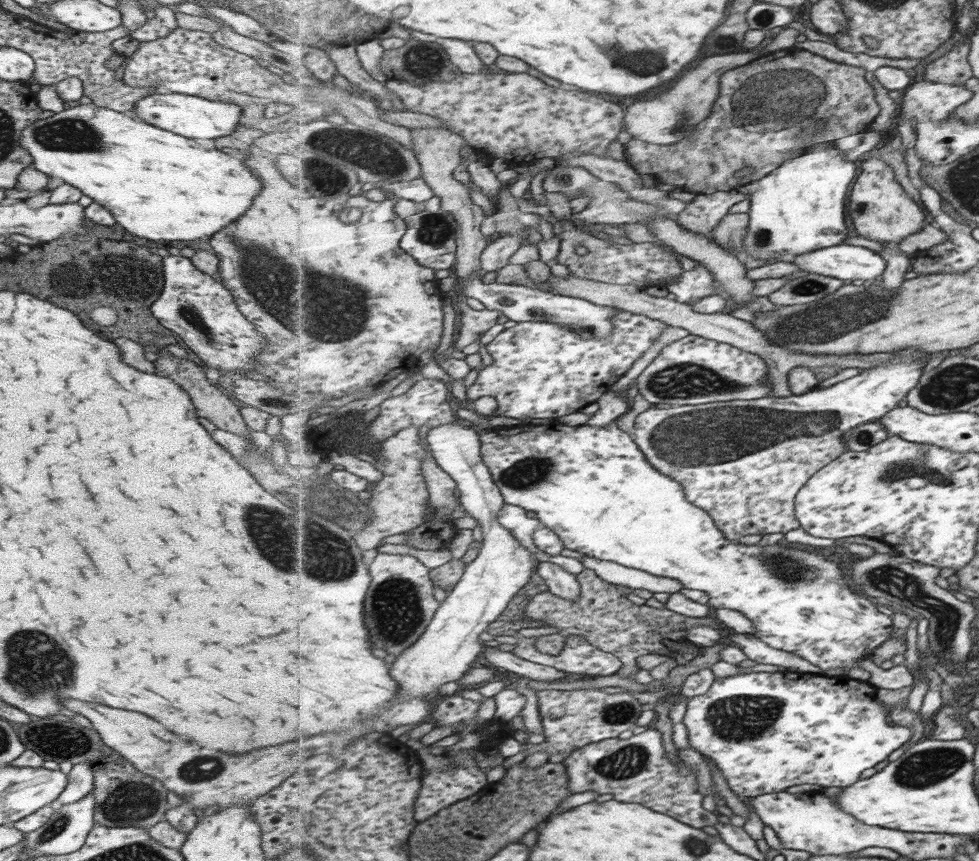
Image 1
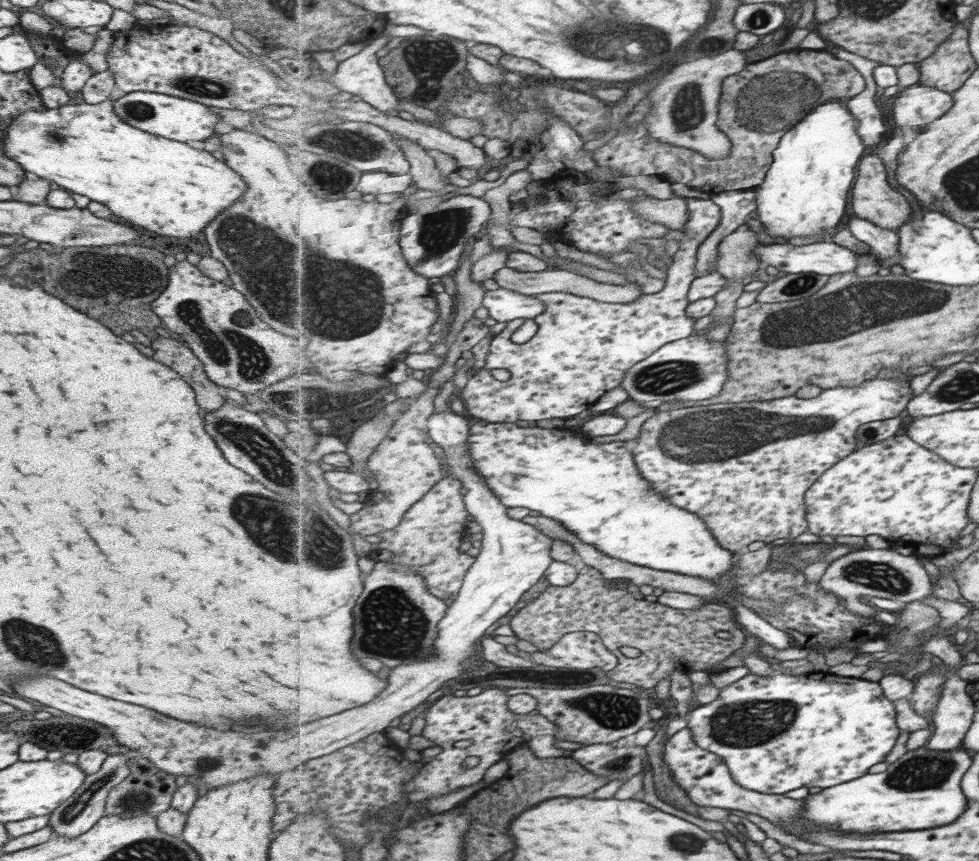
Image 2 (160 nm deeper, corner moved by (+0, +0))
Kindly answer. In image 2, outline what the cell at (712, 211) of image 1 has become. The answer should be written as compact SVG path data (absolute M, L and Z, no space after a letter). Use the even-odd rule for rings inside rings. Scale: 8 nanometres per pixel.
M711 198L686 199L690 219L683 232L687 237L666 270L664 288L658 293L643 293L640 300L630 303L601 302L568 292L534 295L547 308L545 314L534 319L538 326L535 336L525 344L515 344L511 336L525 324L525 318L507 323L490 342L482 371L471 377L461 392L467 415L473 421L539 422L577 416L609 390L621 387L633 365L650 358L671 342L692 336L696 320L686 311L690 305L688 294L698 272L699 247L720 225L722 210Z

